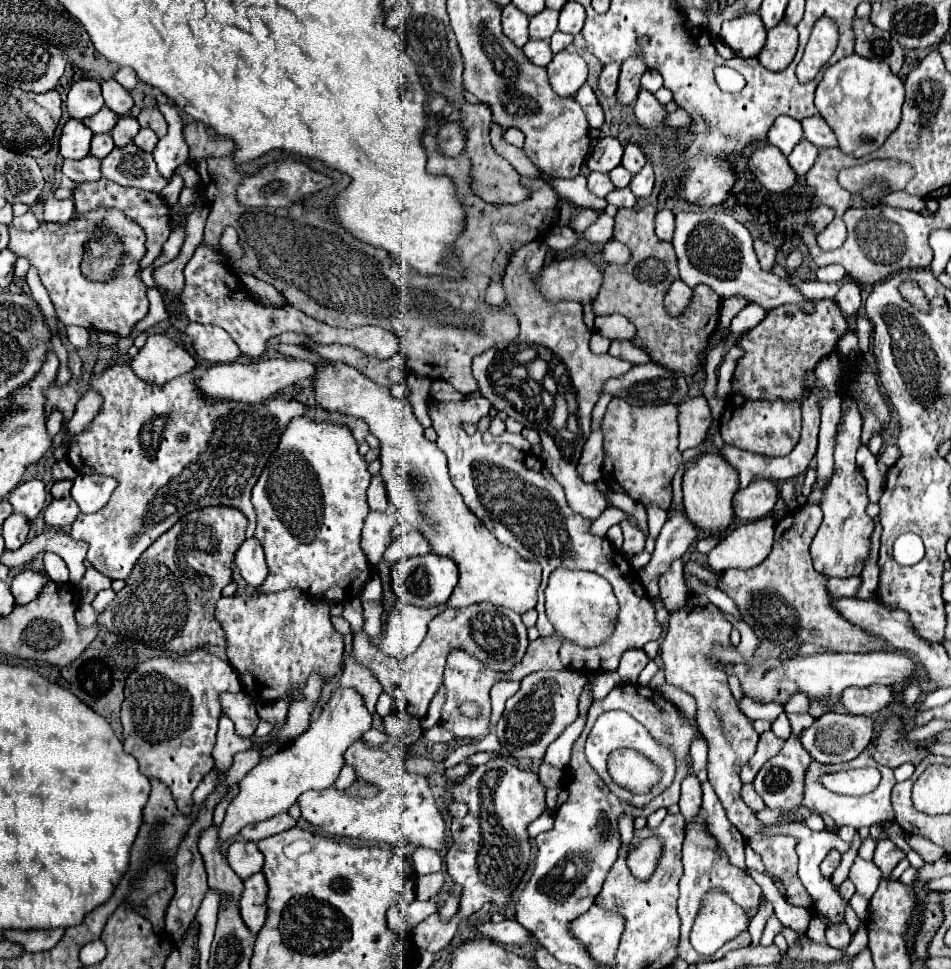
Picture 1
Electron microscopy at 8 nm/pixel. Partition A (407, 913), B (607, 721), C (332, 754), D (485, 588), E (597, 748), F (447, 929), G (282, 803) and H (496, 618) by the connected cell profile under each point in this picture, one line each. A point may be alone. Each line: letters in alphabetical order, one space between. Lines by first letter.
A
B E
C G
D
F
H

